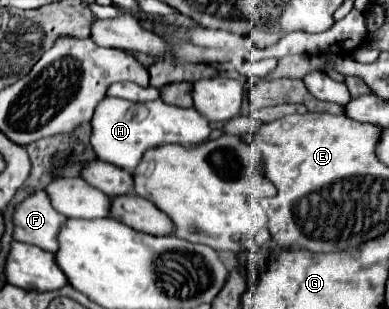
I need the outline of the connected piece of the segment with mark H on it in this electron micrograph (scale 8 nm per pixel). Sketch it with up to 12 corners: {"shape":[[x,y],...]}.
{"shape":[[105,98],[91,120],[97,158],[133,172],[145,150],[197,146],[195,108]]}

